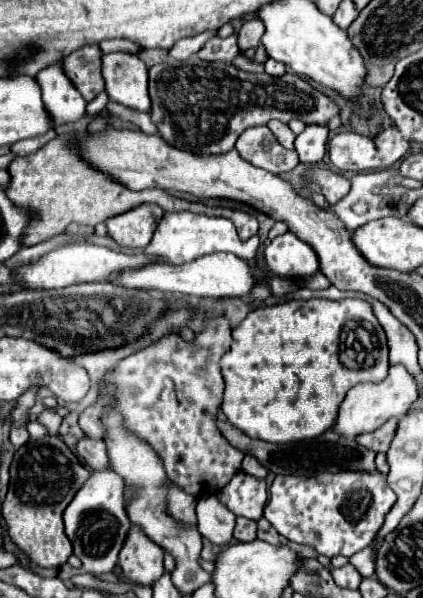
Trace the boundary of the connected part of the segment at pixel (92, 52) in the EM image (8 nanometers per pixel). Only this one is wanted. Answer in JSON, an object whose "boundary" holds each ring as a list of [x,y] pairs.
{"boundary":[[[90,45],[74,51],[74,55],[68,55],[62,61],[64,73],[70,77],[70,81],[86,101],[92,101],[98,93],[104,91],[104,79],[100,75],[100,57],[102,53],[98,45]]]}

